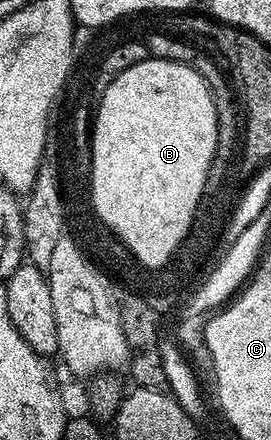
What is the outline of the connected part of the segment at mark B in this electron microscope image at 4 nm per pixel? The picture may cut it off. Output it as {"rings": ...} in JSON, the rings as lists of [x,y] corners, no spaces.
{"rings":[[[148,59],[123,70],[115,79],[106,86],[104,95],[104,105],[95,111],[95,119],[92,121],[92,128],[97,132],[97,187],[92,191],[94,203],[99,209],[100,217],[113,226],[117,232],[121,232],[123,239],[129,241],[137,255],[143,256],[160,263],[169,254],[169,248],[177,245],[179,233],[185,232],[187,222],[187,210],[193,208],[193,200],[196,191],[201,190],[201,176],[203,166],[209,161],[209,151],[211,150],[211,114],[213,113],[213,95],[205,87],[205,79],[197,75],[195,70],[186,68],[179,62],[170,60]]]}

